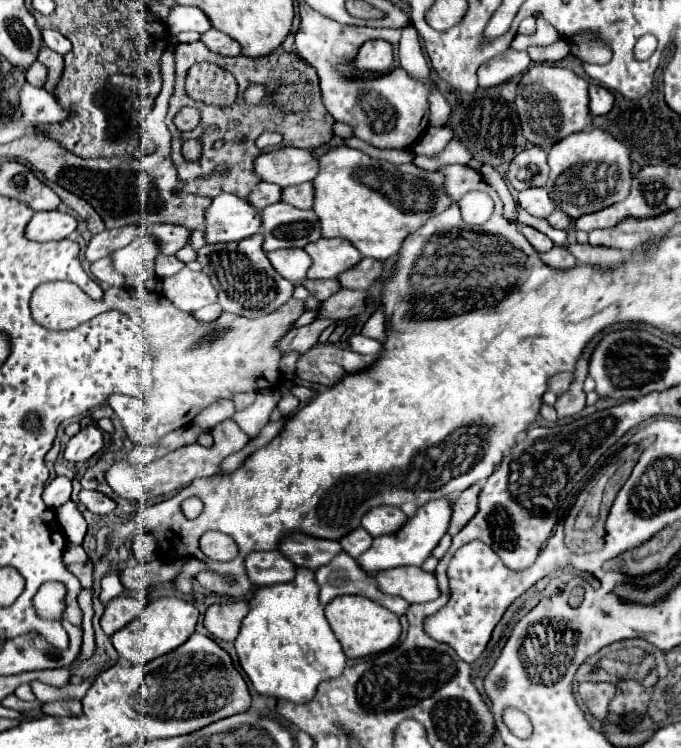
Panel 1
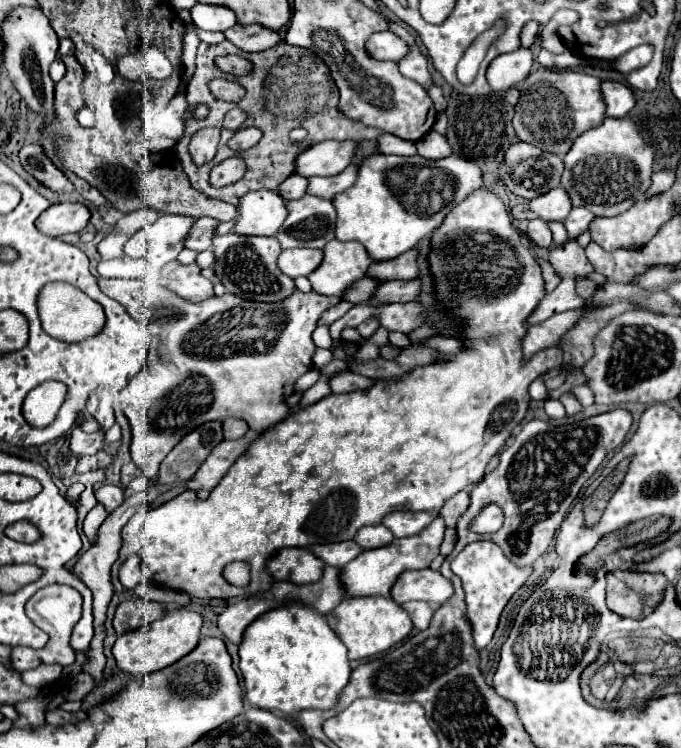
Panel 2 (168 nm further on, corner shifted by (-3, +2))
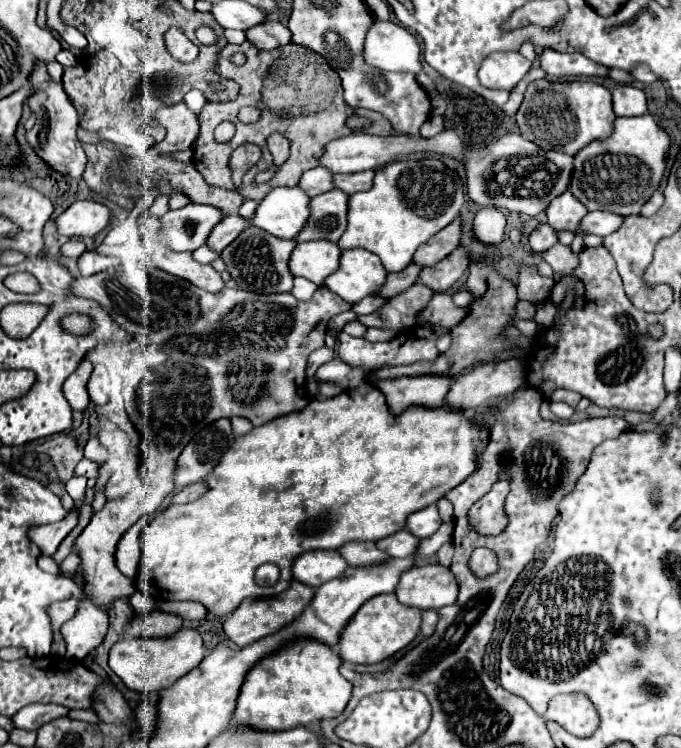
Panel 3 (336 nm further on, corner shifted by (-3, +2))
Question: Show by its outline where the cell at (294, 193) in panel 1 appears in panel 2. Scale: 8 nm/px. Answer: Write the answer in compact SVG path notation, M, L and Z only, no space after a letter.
M352 165L334 177L312 177L308 185L308 193L324 199L332 199L334 195L350 189L356 183L356 179L358 179L358 167Z

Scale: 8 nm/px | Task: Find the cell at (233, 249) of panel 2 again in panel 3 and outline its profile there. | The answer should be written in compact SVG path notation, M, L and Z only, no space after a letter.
M246 227L238 239L234 239L224 251L222 261L226 263L226 269L230 277L236 281L236 285L244 291L270 295L270 293L284 293L292 291L292 275L288 271L288 257L292 249L296 247L296 241L276 239L274 235L268 235L266 231L260 231L258 227Z

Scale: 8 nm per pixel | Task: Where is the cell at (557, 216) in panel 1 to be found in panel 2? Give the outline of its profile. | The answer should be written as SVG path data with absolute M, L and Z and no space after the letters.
M574 207L568 215L568 219L564 221L566 229L568 229L568 235L570 239L576 239L580 233L588 231L590 223L596 219L596 215L592 215L590 211L586 211L584 207Z

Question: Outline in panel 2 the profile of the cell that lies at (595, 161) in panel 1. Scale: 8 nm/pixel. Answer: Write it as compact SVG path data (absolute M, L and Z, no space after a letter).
M630 117L606 121L580 135L568 155L564 157L566 169L562 173L562 187L568 191L574 207L584 207L598 217L612 217L628 211L652 183L654 149L640 135L636 123Z

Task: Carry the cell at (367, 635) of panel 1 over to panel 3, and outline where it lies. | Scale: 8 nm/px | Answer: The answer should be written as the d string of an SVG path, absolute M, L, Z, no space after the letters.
M392 593L376 595L368 599L368 603L364 603L360 611L356 611L356 615L352 615L348 627L344 627L344 635L340 635L340 643L336 643L336 651L340 653L344 663L378 663L406 647L416 637L418 629L420 609L402 605Z

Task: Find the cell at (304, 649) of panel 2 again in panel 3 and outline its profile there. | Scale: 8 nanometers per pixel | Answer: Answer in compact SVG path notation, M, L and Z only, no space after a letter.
M292 639L288 647L254 663L240 687L232 723L262 731L284 731L312 721L338 717L350 701L352 683L340 675L342 659L334 647L314 643L316 639Z

